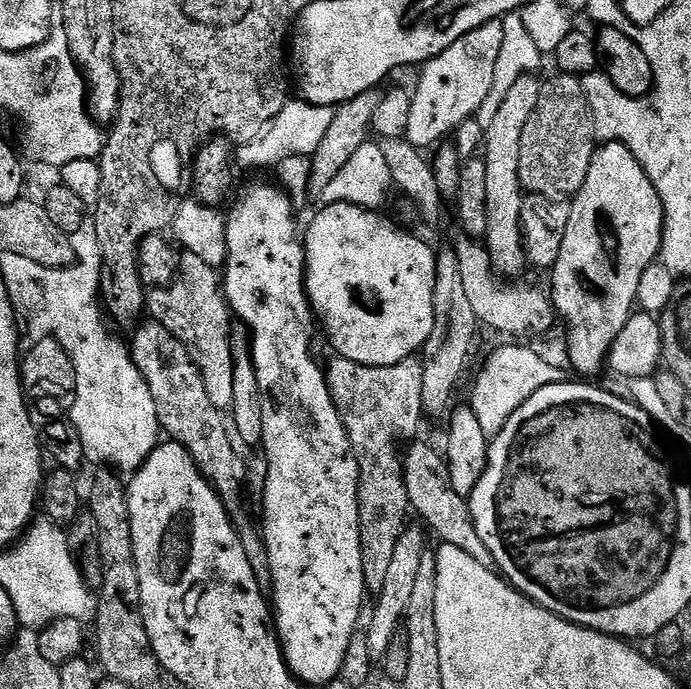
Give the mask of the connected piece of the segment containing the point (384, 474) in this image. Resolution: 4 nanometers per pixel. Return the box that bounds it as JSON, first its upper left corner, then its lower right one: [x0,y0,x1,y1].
[326,356,425,594]

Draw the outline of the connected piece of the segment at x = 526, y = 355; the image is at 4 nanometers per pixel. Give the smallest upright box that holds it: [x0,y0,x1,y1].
[470,343,568,438]

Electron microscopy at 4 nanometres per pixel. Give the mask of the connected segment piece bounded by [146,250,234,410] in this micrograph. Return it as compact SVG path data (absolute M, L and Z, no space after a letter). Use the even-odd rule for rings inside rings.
M180 252L180 273L167 288L153 288L146 296L146 312L157 320L192 356L202 374L210 402L221 410L231 409L234 402L234 362L232 361L233 321L224 299L222 276L215 267L208 265L197 254Z

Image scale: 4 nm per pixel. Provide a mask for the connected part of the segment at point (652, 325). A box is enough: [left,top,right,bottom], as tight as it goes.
[550,142,664,378]

